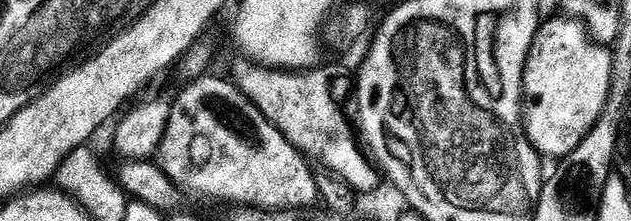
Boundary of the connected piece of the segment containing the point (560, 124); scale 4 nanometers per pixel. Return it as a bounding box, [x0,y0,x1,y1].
[522,18,612,158]

